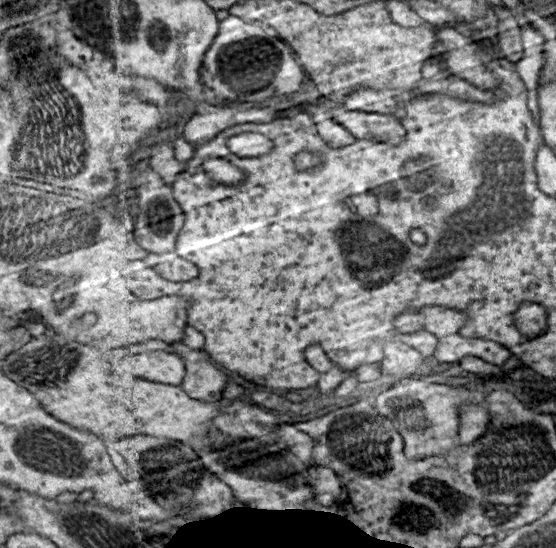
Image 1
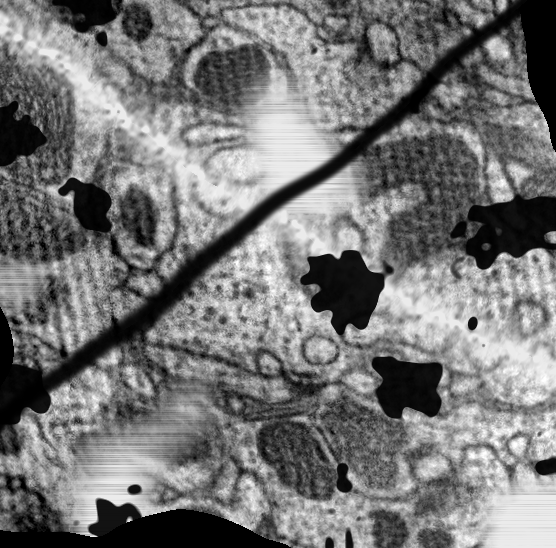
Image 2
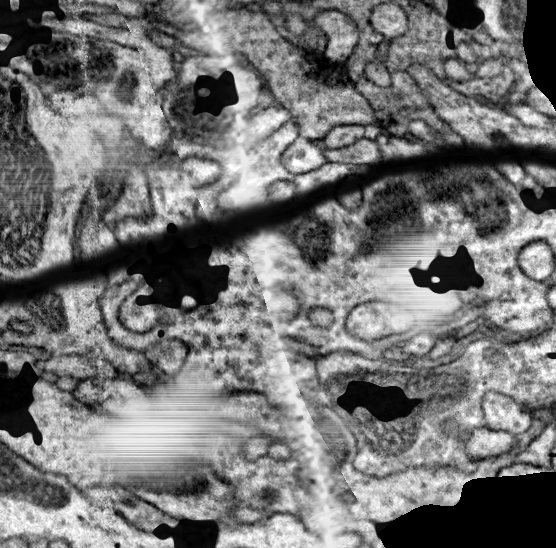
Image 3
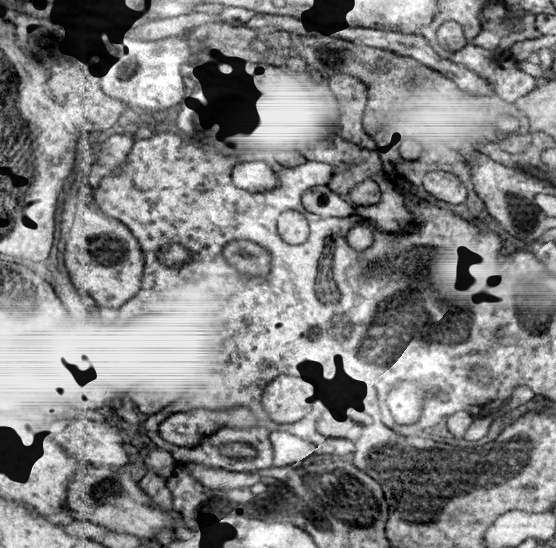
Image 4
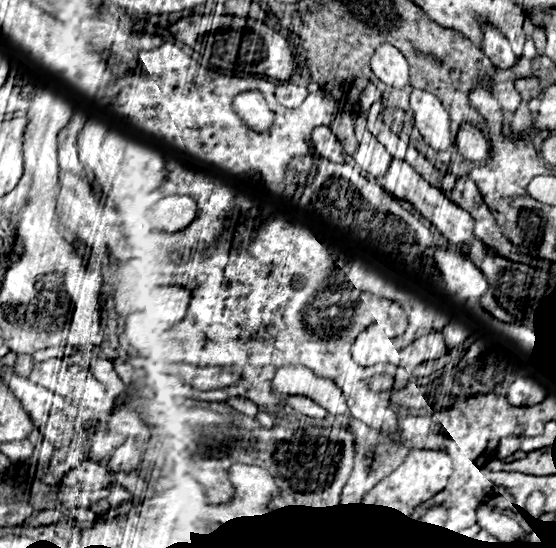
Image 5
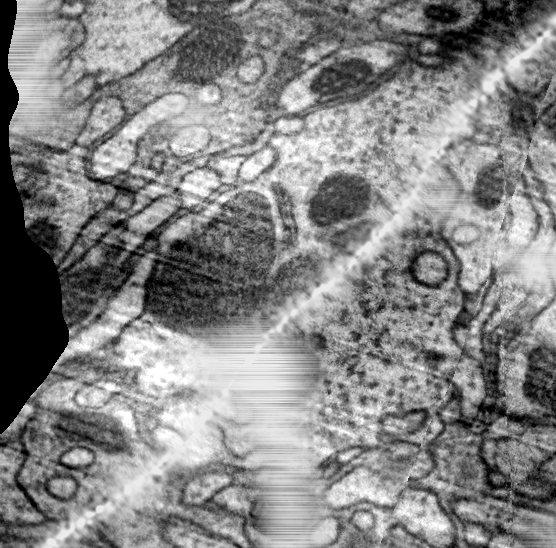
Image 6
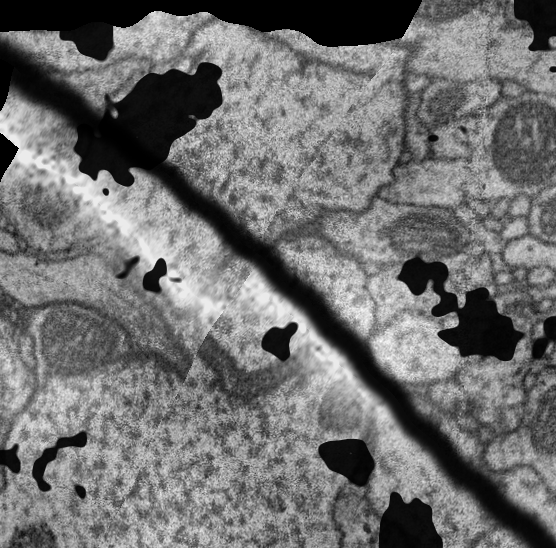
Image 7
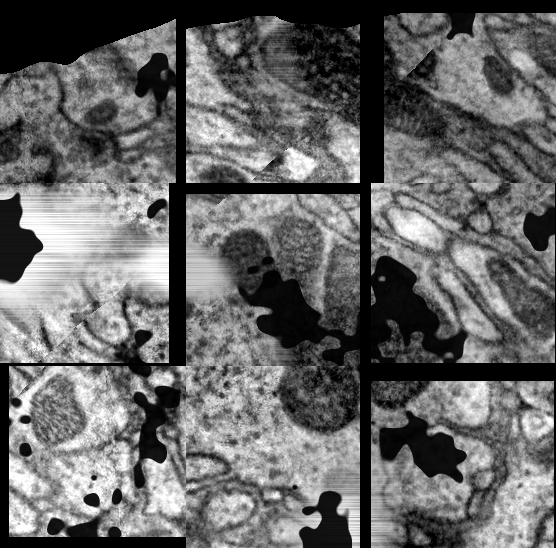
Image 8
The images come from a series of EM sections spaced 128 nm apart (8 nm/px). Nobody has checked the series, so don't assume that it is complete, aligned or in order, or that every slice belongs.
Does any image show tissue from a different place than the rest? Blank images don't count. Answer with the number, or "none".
7

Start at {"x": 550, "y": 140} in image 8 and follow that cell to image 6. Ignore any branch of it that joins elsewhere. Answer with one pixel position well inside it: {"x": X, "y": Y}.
{"x": 75, "y": 95}

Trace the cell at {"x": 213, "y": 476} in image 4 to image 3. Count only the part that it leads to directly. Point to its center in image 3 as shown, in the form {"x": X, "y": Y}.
{"x": 259, "y": 446}

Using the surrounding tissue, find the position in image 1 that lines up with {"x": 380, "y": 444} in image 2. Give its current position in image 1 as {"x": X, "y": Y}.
{"x": 438, "y": 426}

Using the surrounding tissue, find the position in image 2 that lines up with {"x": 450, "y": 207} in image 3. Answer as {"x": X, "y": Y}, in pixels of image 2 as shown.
{"x": 446, "y": 248}

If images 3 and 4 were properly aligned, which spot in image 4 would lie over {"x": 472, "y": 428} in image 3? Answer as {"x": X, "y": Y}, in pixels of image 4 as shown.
{"x": 504, "y": 507}

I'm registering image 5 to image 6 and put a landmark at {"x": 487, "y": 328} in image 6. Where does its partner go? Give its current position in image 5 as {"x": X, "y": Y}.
{"x": 116, "y": 259}

